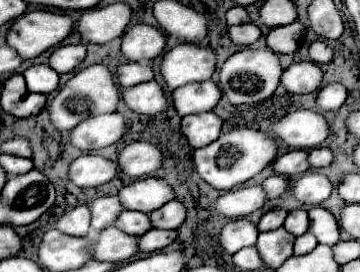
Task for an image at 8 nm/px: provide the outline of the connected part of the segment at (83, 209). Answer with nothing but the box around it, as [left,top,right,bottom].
[56,203,90,237]

